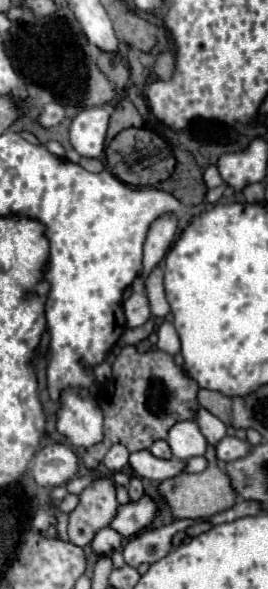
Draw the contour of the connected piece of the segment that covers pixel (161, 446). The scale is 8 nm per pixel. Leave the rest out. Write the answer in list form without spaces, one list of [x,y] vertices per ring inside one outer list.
[[[157,440],[149,450],[151,450],[151,454],[157,456],[157,458],[173,458],[171,448],[169,448],[169,444],[167,444],[165,440]]]

